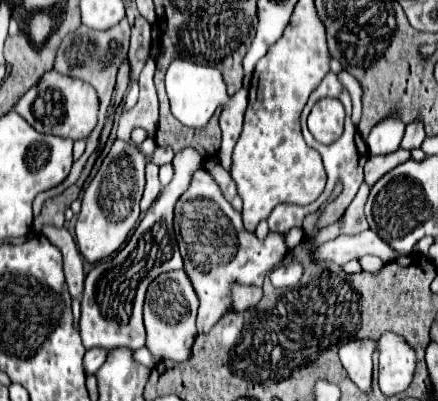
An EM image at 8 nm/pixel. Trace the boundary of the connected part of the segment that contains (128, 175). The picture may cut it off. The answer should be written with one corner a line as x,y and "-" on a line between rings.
119,138
113,142
109,154
103,158
101,168
97,170
95,178
89,182
89,186
83,192
81,212
79,212
77,224
75,224
77,246
79,246
79,252
83,254
83,258
87,262
91,262
91,264
101,262
101,260
109,258
111,254
115,254
121,248
121,244
127,240
129,232
135,228
135,224
139,220
139,200
141,200
141,194
143,194
143,188
145,188
145,166
149,162
161,166
161,164
169,164
171,160
173,160
173,150
169,146
157,146
155,152
151,156
147,156
133,142
125,142
125,140
119,140

